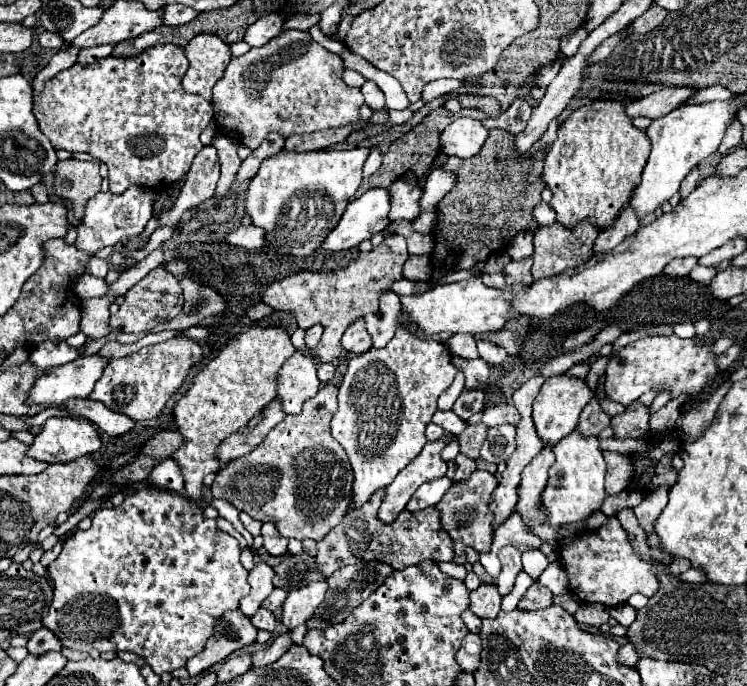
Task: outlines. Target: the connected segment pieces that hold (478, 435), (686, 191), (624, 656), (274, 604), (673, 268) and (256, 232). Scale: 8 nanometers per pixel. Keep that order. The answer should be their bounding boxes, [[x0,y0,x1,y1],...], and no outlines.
[[457,422,487,460],[679,168,699,200],[619,642,637,666],[263,588,287,612],[663,258,697,276],[221,226,265,250]]

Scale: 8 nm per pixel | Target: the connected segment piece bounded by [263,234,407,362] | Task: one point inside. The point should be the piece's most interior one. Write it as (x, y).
(328, 298)

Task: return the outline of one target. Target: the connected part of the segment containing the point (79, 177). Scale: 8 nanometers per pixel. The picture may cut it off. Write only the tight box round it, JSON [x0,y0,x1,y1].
[55,160,101,219]

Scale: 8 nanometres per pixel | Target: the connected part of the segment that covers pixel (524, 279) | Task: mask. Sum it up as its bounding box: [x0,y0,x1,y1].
[503,258,535,288]

